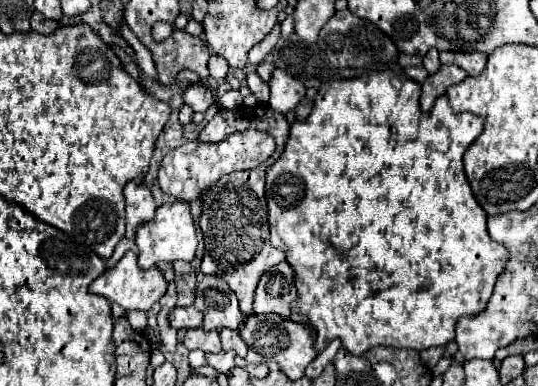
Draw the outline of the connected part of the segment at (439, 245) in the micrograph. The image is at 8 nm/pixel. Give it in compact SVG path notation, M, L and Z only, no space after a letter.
M377 71L377 73L369 73L369 75L363 75L363 77L355 77L355 79L341 79L341 81L331 81L327 85L323 85L315 97L315 105L313 105L313 111L311 115L307 117L307 121L295 121L291 125L291 135L289 135L289 145L285 145L285 153L267 169L267 203L269 203L269 231L271 231L271 245L281 249L287 257L287 263L293 267L295 271L295 287L297 287L297 299L291 303L291 311L295 313L303 313L309 323L313 325L317 337L315 337L315 351L323 351L333 339L341 339L343 347L347 351L351 351L353 355L363 355L365 351L373 349L373 347L395 347L395 349L413 349L413 351L425 351L429 347L445 347L449 341L455 339L455 323L459 317L463 315L477 315L481 311L485 311L487 303L489 303L489 297L493 293L493 287L495 287L495 281L497 277L505 271L505 265L509 261L509 251L501 245L501 243L495 243L491 237L489 237L489 231L487 231L487 213L481 209L481 205L477 203L477 199L473 197L473 191L469 187L469 181L465 177L465 171L463 171L463 153L467 151L467 147L481 135L481 129L483 129L483 121L479 115L473 115L473 113L453 113L451 107L449 107L449 101L447 97L439 97L433 105L433 109L429 113L421 111L419 109L419 91L421 91L421 85L415 83L415 81L409 81L405 76L393 76L391 71Z

